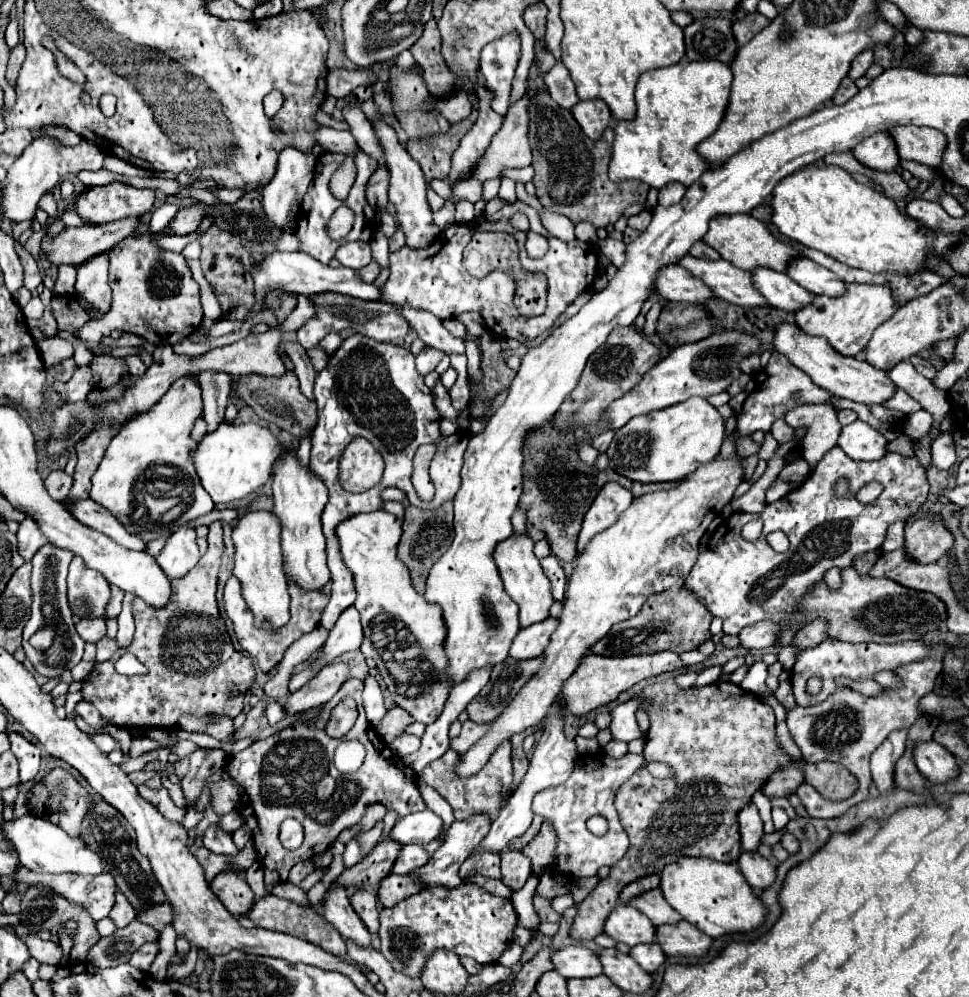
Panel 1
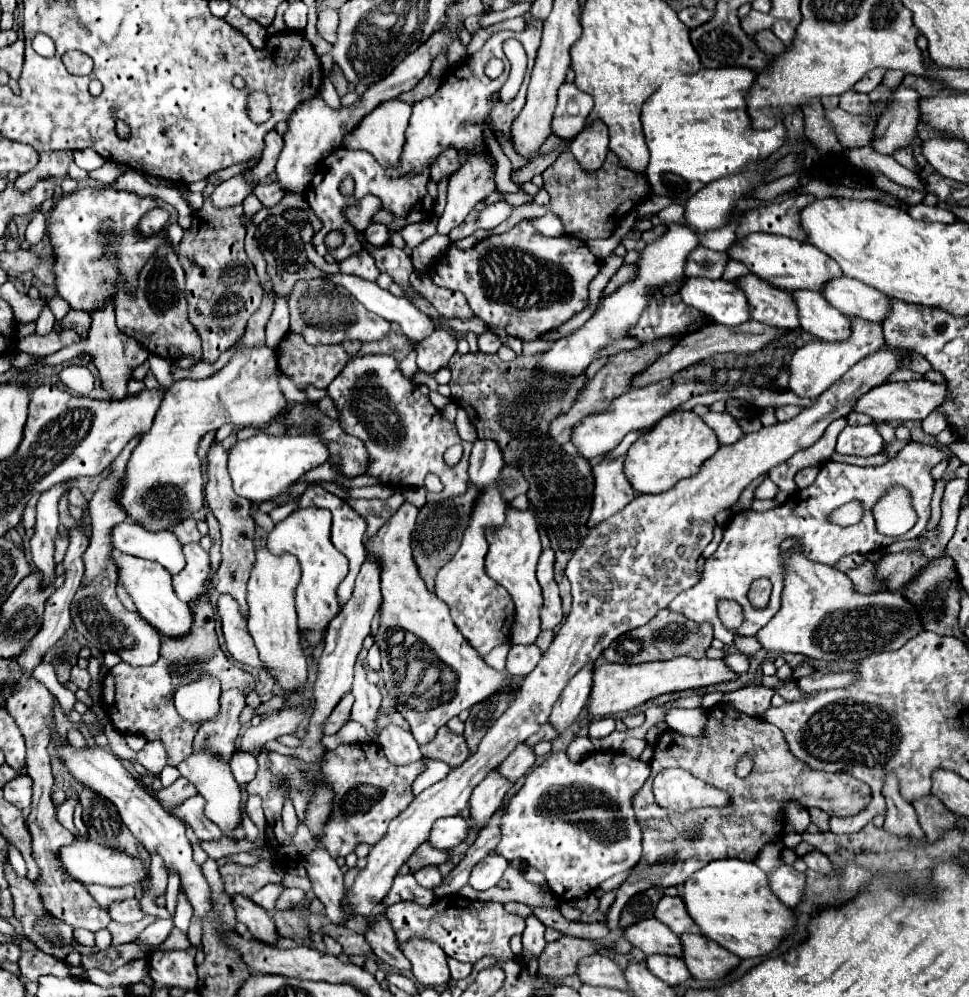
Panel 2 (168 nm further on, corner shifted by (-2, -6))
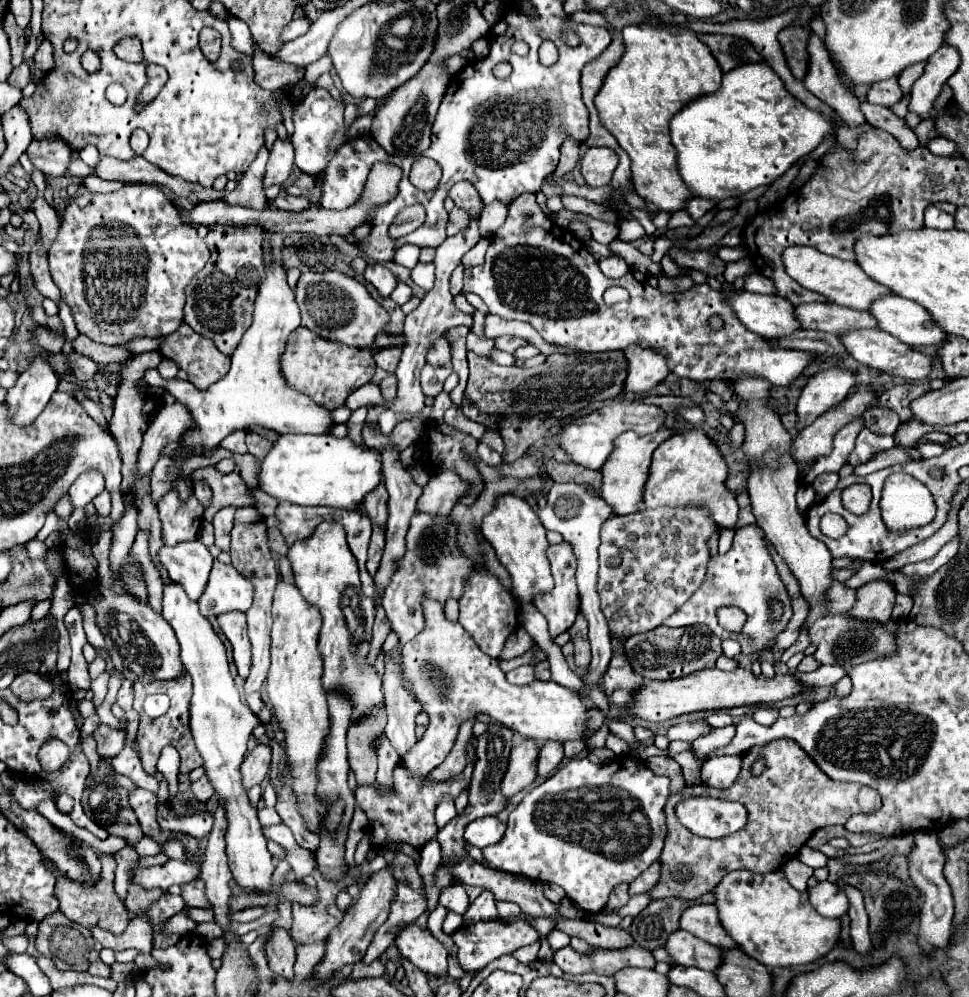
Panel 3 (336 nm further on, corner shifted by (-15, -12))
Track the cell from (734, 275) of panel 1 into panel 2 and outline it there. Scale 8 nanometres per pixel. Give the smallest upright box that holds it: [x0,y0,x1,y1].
[733,273,799,329]

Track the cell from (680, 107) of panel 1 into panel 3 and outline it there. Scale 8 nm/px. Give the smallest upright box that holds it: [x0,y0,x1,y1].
[670,63,836,201]

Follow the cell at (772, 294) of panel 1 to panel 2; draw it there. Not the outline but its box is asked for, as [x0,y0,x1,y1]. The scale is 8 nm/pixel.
[791,289,849,341]

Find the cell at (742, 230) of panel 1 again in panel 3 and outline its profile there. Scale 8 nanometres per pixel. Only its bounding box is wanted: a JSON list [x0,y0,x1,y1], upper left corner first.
[784,247,892,311]

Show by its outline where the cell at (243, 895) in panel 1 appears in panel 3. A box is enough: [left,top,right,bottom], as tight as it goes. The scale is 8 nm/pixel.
[266,929,296,981]

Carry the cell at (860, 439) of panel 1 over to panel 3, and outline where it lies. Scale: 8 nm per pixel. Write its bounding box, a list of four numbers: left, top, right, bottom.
[848,427,894,467]

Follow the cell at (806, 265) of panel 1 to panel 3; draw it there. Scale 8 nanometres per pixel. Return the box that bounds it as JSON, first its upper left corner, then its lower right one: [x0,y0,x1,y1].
[870,295,948,347]

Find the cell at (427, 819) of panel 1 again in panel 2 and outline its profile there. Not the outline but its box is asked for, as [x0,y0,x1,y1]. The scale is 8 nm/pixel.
[427,815,471,849]

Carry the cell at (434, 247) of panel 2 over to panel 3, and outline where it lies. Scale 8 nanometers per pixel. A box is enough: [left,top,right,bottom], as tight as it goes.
[410,263,434,291]

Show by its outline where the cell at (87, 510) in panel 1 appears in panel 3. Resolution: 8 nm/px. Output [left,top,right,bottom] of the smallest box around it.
[160,541,214,601]

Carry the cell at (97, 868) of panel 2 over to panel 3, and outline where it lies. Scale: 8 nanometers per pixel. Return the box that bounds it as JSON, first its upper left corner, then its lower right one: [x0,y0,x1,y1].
[132,859,200,891]

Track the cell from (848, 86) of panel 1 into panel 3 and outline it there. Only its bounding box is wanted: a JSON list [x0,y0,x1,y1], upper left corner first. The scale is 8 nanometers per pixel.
[860,101,918,151]

